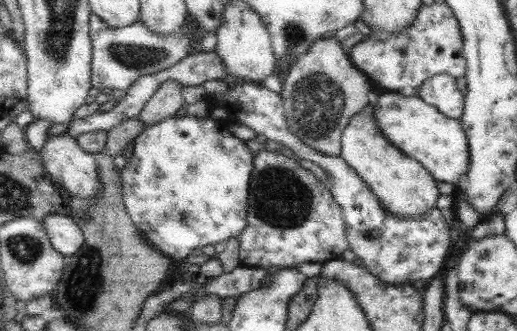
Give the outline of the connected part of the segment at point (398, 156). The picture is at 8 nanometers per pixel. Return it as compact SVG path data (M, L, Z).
M374 96L370 104L349 122L342 135L343 159L369 184L387 212L398 217L423 219L436 209L439 201L437 179L416 159L395 147L382 132L374 116Z

